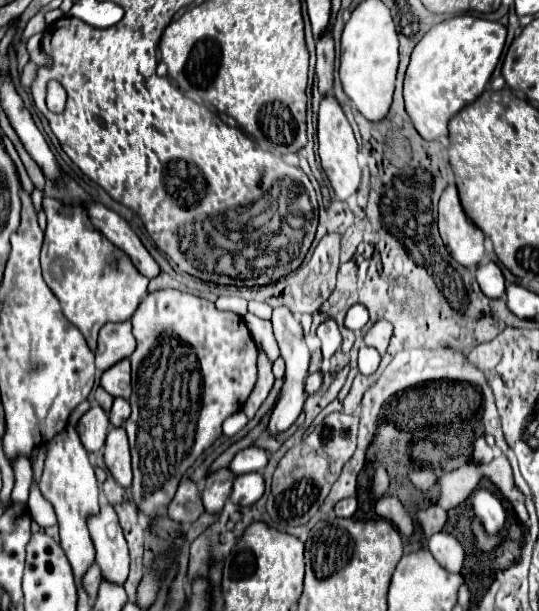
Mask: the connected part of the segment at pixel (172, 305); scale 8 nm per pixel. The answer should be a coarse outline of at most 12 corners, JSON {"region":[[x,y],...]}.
{"region":[[166,288],[130,322],[130,490],[152,532],[258,378],[240,316]]}

